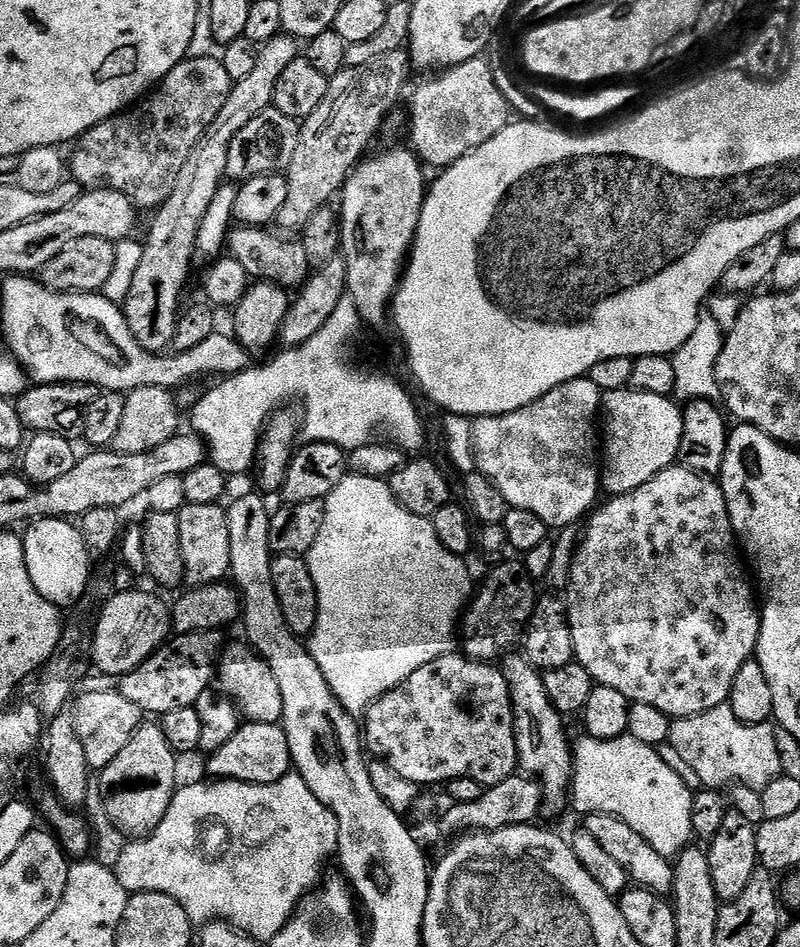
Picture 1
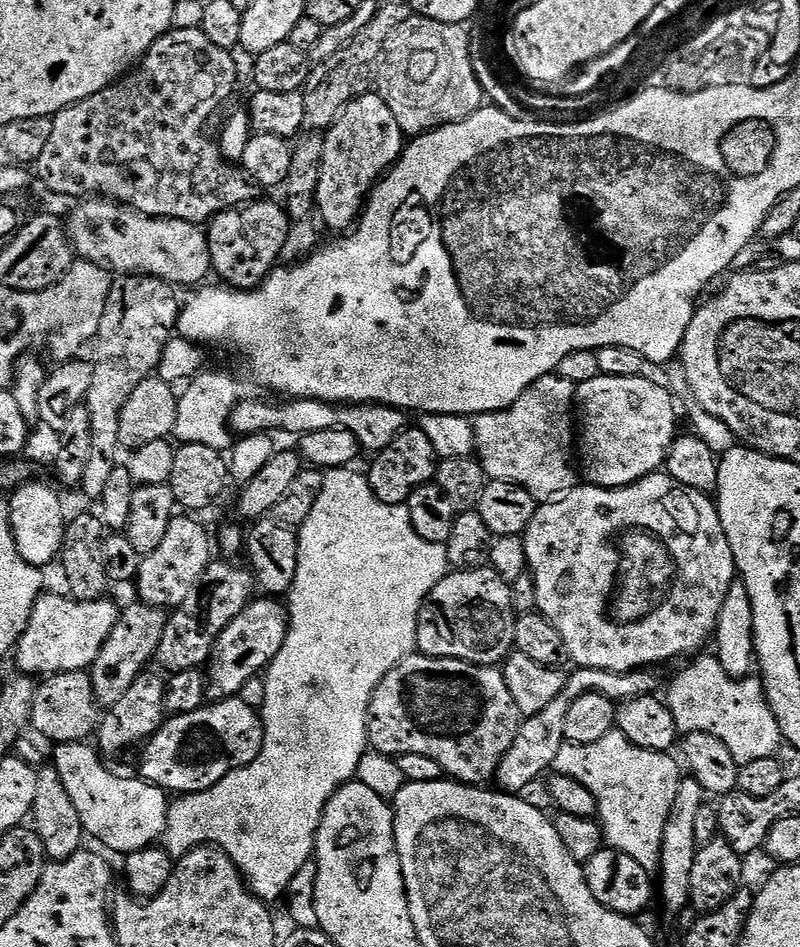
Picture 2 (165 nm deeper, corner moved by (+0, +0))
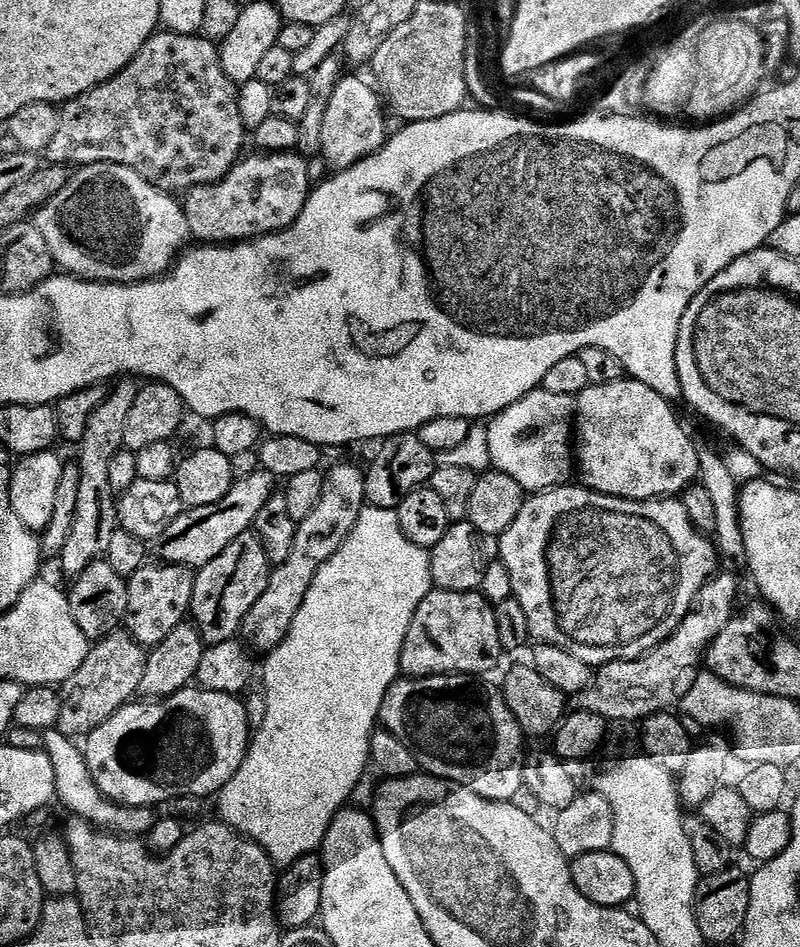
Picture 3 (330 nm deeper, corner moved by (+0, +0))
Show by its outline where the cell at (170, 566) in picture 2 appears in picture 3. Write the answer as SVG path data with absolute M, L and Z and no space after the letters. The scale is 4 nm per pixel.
M163 562L155 563L146 563L127 579L130 606L124 624L128 633L148 650L158 647L166 638L166 634L170 634L170 630L189 619L196 581L196 572L191 568Z

